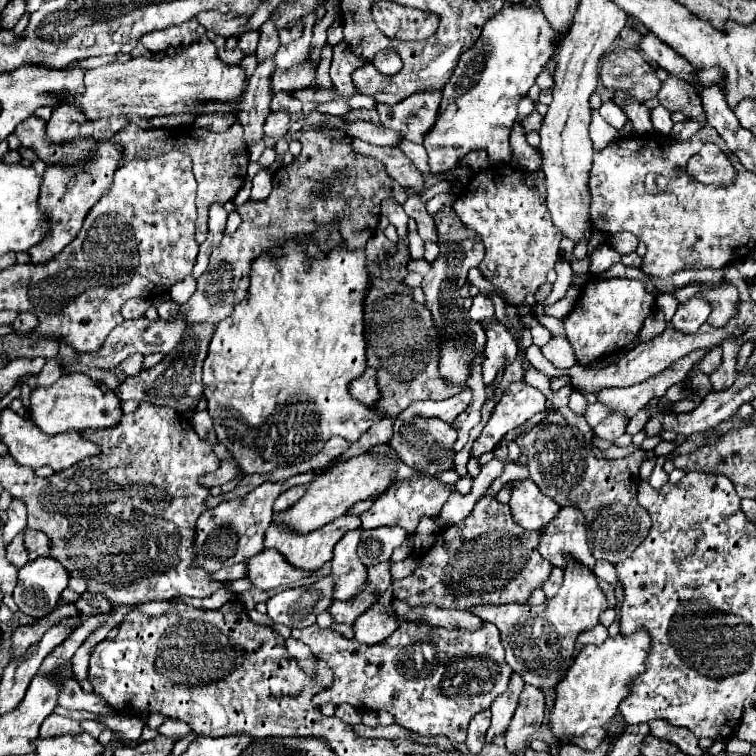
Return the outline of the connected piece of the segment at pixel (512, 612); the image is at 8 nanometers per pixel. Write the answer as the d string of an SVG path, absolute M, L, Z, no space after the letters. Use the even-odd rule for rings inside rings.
M570 559L564 567L564 581L556 593L556 597L546 599L542 605L476 605L468 611L480 617L482 621L490 621L498 627L502 645L506 649L506 661L510 667L524 677L528 685L534 687L556 687L558 681L564 679L570 663L574 659L574 643L578 633L594 627L598 623L600 613L608 609L608 601L598 585L596 575L586 569L586 565Z

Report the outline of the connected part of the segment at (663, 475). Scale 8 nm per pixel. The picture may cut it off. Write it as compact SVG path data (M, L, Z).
M663 456L658 458L654 465L654 471L652 471L652 475L650 475L650 481L648 481L648 483L650 483L654 489L660 489L660 487L668 481L668 473L662 469L662 465L664 465L665 461Z

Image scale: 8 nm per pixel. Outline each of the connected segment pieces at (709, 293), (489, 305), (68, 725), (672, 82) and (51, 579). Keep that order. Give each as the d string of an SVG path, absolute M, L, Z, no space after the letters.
M720 285L714 289L704 289L700 297L712 303L712 315L708 317L708 323L714 327L722 327L730 321L730 315L734 315L734 307L738 305L740 293L734 285Z
M478 295L472 299L472 309L470 309L470 319L482 321L486 317L494 315L494 301L486 295Z
M52 713L40 727L40 737L60 737L60 735L78 735L82 731L80 723L68 717L60 717L56 713Z
M669 76L666 81L662 82L658 99L670 112L687 113L690 120L707 123L703 107L700 107L700 97L694 87L674 76Z
M38 557L20 569L14 601L24 615L34 619L54 611L60 593L68 587L70 573L54 557Z

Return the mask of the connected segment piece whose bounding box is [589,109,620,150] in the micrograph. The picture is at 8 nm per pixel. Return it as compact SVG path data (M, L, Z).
M592 109L592 121L589 126L590 138L593 142L594 150L601 150L616 139L619 139L619 132L610 126L600 116L598 110Z

